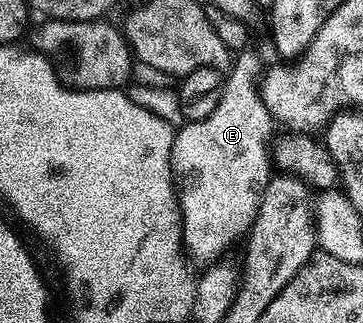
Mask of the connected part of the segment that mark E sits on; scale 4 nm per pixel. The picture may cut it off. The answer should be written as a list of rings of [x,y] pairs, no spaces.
[[[252,48],[242,49],[231,61],[223,79],[220,102],[208,118],[187,121],[175,131],[170,151],[170,165],[174,171],[174,186],[178,189],[178,209],[182,212],[182,243],[195,261],[215,261],[226,245],[233,242],[242,226],[254,223],[260,198],[272,175],[271,144],[276,129],[269,110],[260,94],[260,75],[263,73],[259,56]]]

